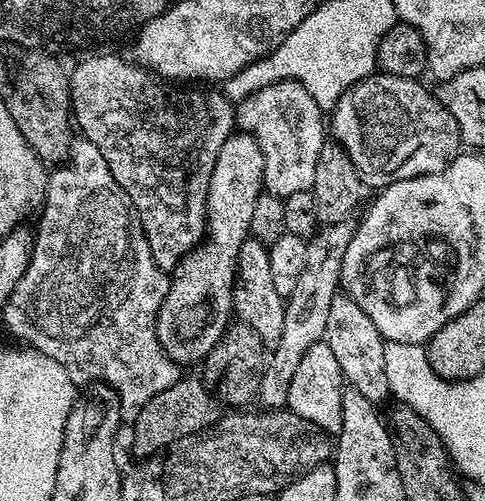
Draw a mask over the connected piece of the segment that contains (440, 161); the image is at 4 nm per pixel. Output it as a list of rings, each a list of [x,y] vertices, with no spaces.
[[[379,72],[359,81],[332,110],[333,140],[335,137],[338,140],[335,142],[340,143],[351,157],[362,180],[371,190],[381,191],[392,183],[420,177],[425,173],[440,173],[453,163],[460,152],[462,137],[458,134],[456,119],[452,119],[445,105],[433,92],[429,93],[422,83],[412,77],[394,77],[390,73]]]

